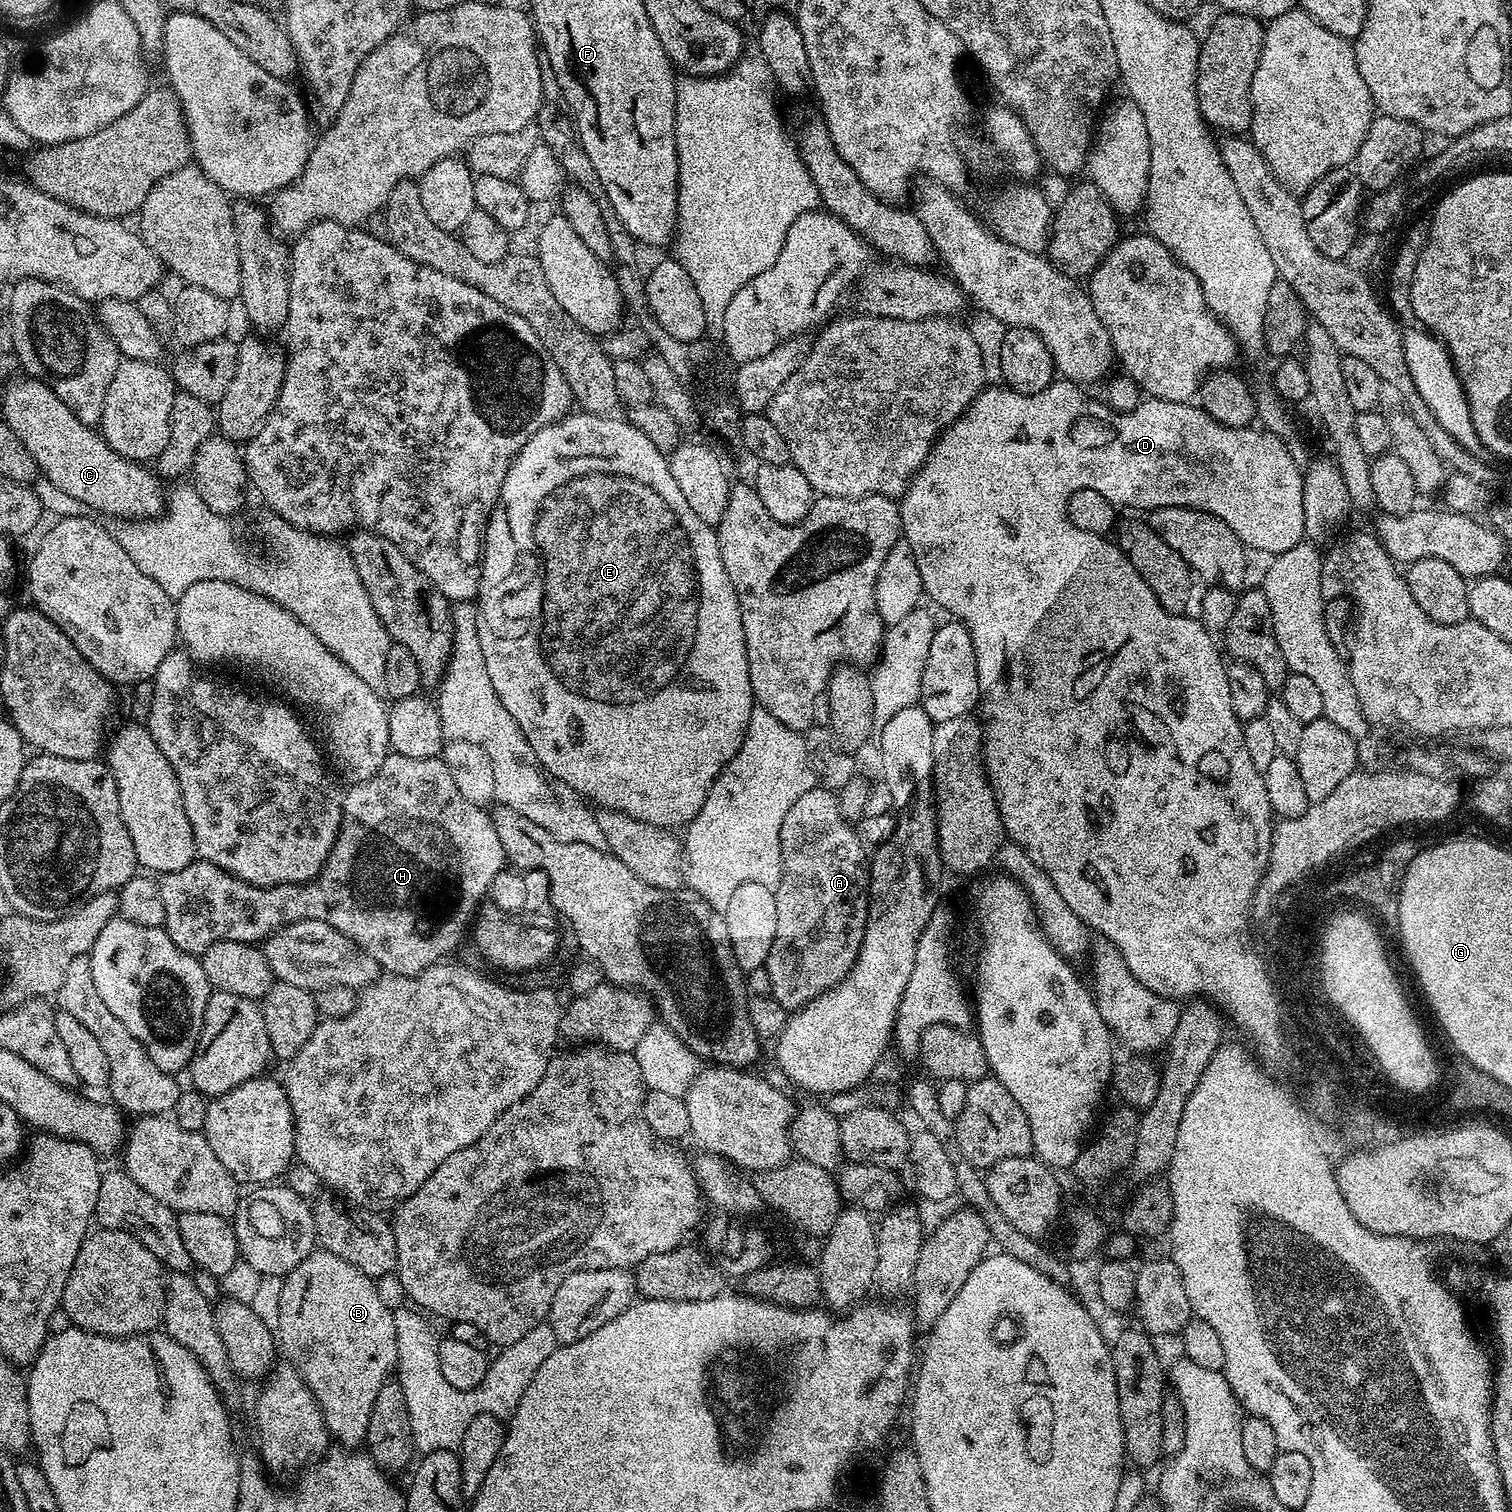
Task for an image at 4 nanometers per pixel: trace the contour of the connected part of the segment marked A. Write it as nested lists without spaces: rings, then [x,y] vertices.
[[[813,786],[806,794],[802,794],[801,798],[798,798],[798,801],[794,802],[787,810],[780,827],[780,882],[774,889],[777,904],[777,930],[773,944],[769,948],[768,958],[763,964],[763,968],[767,972],[767,987],[772,987],[772,992],[770,992],[771,999],[779,1002],[785,1010],[799,1010],[803,1008],[804,1005],[809,1004],[814,998],[818,998],[823,992],[830,990],[838,982],[842,982],[842,978],[846,978],[846,974],[854,966],[856,955],[860,953],[862,938],[864,937],[866,922],[868,921],[870,864],[866,856],[864,860],[864,851],[866,851],[864,841],[856,833],[855,827],[843,816],[839,799],[833,791],[821,786]]]

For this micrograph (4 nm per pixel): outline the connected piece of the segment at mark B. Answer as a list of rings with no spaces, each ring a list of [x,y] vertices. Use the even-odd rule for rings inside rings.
[[[327,1250],[313,1251],[286,1278],[288,1286],[283,1304],[287,1319],[284,1324],[292,1328],[292,1340],[300,1355],[299,1371],[320,1403],[329,1433],[344,1443],[341,1445],[359,1445],[356,1444],[359,1440],[367,1441],[375,1398],[397,1367],[398,1338],[395,1337],[393,1309],[384,1304],[373,1277],[358,1271],[350,1266],[350,1262]]]

